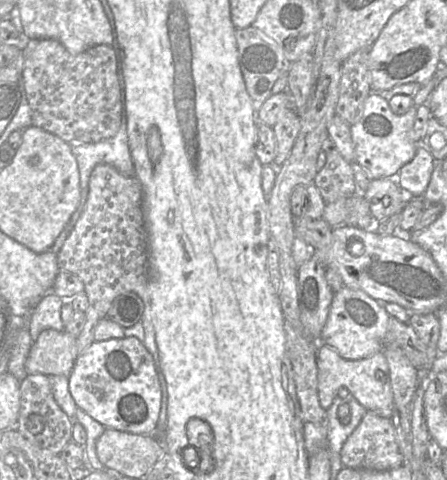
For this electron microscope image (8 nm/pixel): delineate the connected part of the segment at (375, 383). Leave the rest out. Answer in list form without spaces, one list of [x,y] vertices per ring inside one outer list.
[[[320,343],[316,351],[316,364],[318,369],[318,398],[322,408],[327,410],[333,403],[338,389],[345,387],[367,411],[372,411],[385,418],[392,417],[393,392],[388,363],[382,350],[362,360],[346,360],[334,349]]]

